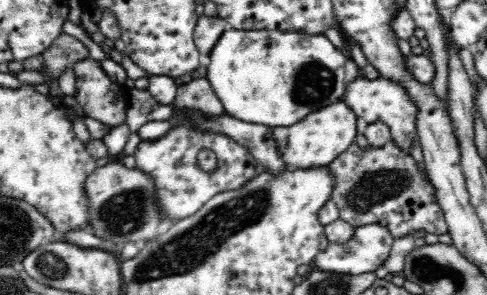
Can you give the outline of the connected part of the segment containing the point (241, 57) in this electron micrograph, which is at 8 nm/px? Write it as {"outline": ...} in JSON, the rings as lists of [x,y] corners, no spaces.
{"outline":[[[231,28],[225,30],[217,44],[213,46],[213,50],[204,59],[207,63],[206,77],[213,87],[213,91],[219,100],[222,102],[225,112],[236,119],[255,124],[263,124],[264,126],[271,127],[287,127],[292,124],[298,123],[303,120],[304,116],[317,112],[319,109],[325,108],[327,105],[333,104],[335,101],[341,100],[345,94],[345,62],[347,62],[348,54],[344,51],[339,51],[323,34],[305,34],[304,32],[283,32],[282,30],[237,30]]]}

